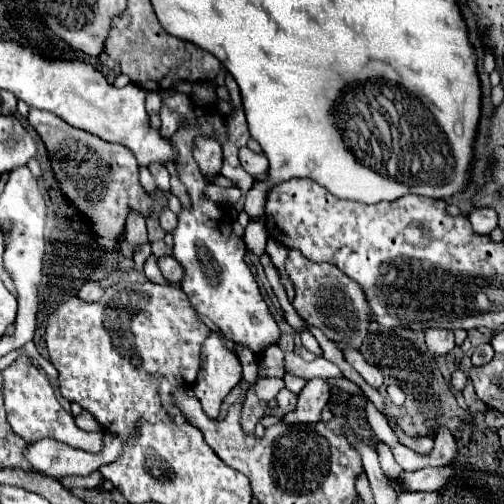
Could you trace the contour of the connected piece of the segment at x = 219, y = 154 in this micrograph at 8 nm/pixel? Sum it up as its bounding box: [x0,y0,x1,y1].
[193,137,223,183]

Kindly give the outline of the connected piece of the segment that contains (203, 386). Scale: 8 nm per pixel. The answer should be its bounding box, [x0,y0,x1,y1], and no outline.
[193,331,241,419]

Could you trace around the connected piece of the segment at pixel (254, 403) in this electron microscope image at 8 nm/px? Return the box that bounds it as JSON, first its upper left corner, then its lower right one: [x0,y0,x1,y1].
[243,387,267,431]

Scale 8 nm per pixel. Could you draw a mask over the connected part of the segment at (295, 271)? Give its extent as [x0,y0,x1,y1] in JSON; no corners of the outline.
[285,249,369,349]

